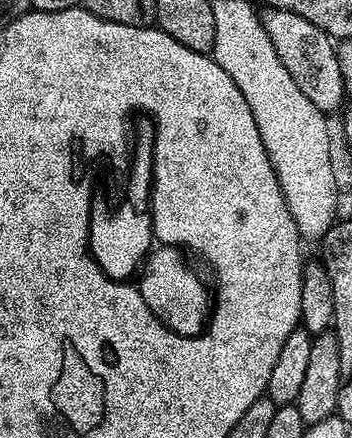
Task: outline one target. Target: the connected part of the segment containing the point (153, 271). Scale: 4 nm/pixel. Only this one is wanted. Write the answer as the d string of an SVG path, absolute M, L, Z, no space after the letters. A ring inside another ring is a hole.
M163 244L152 249L143 262L137 287L147 302L163 308L164 317L176 318L176 320L168 321L170 330L187 338L196 338L204 333L207 325L211 312L211 292L210 289L208 292L204 282L189 266L184 256L186 257L178 247Z

